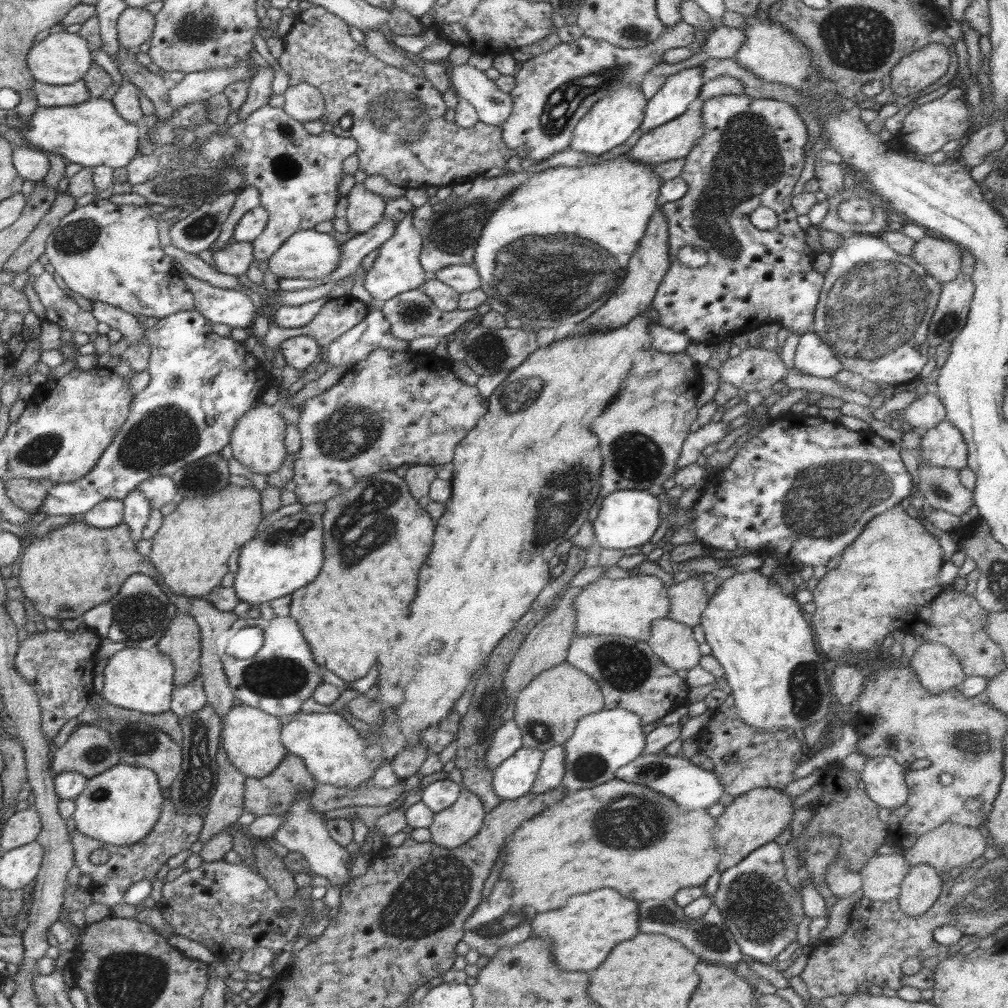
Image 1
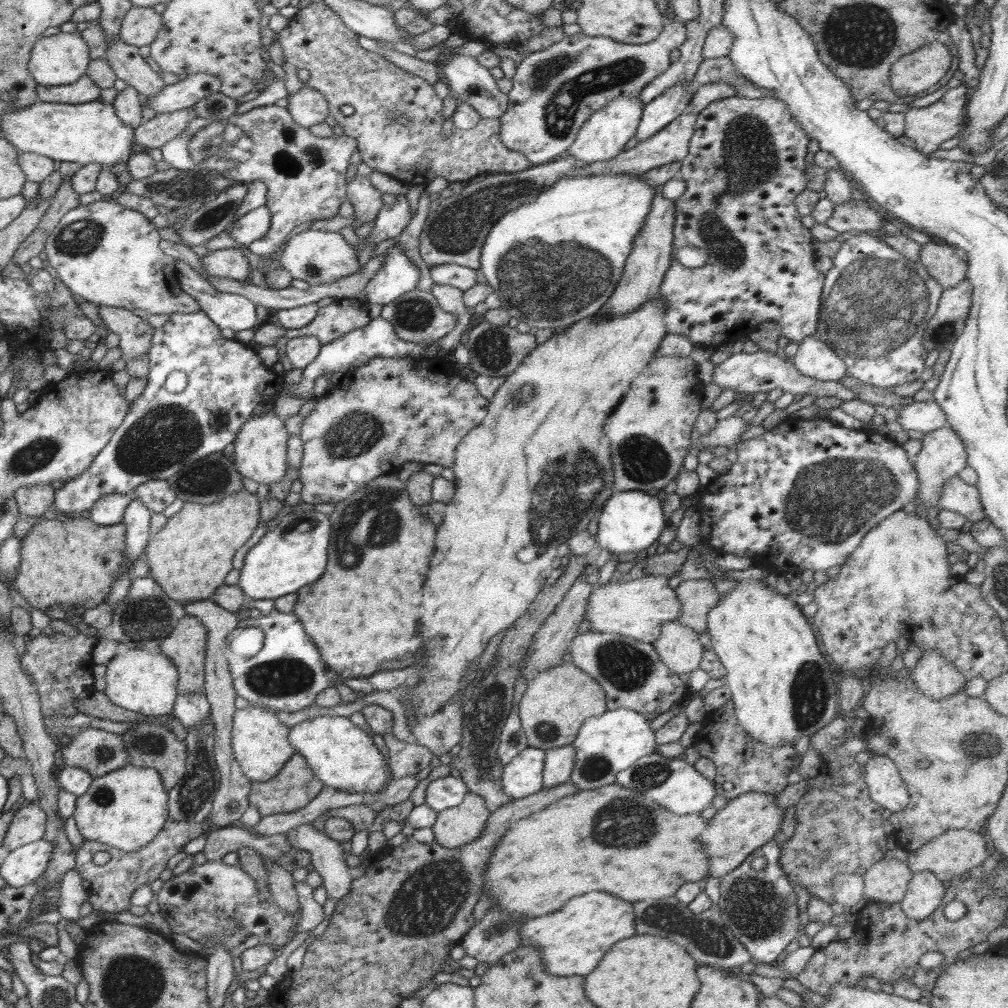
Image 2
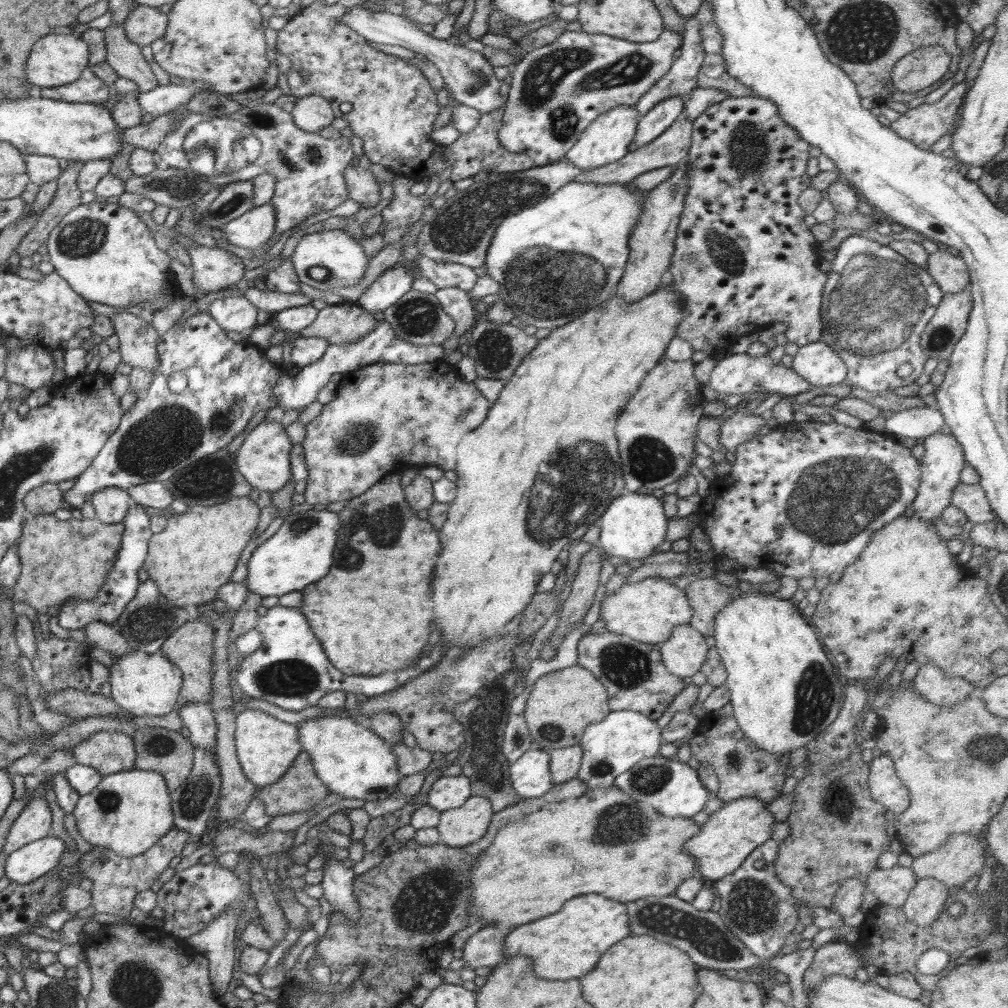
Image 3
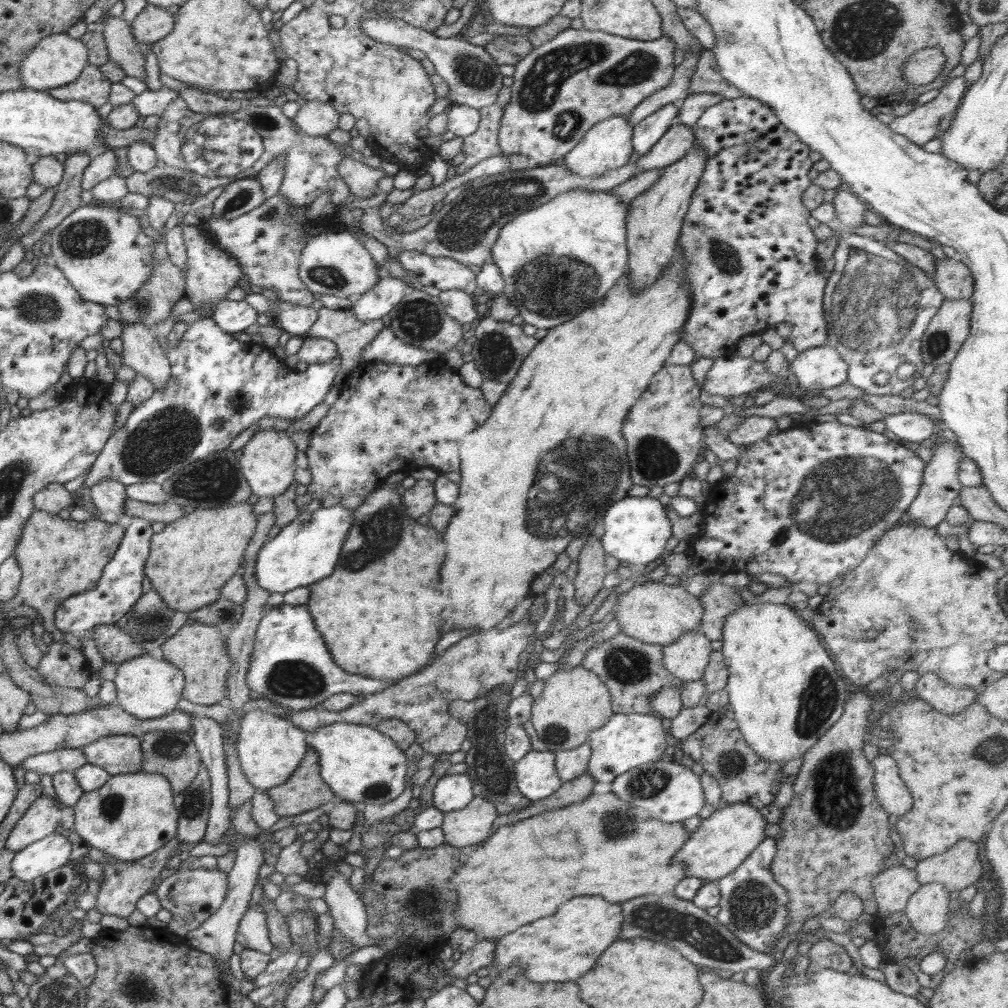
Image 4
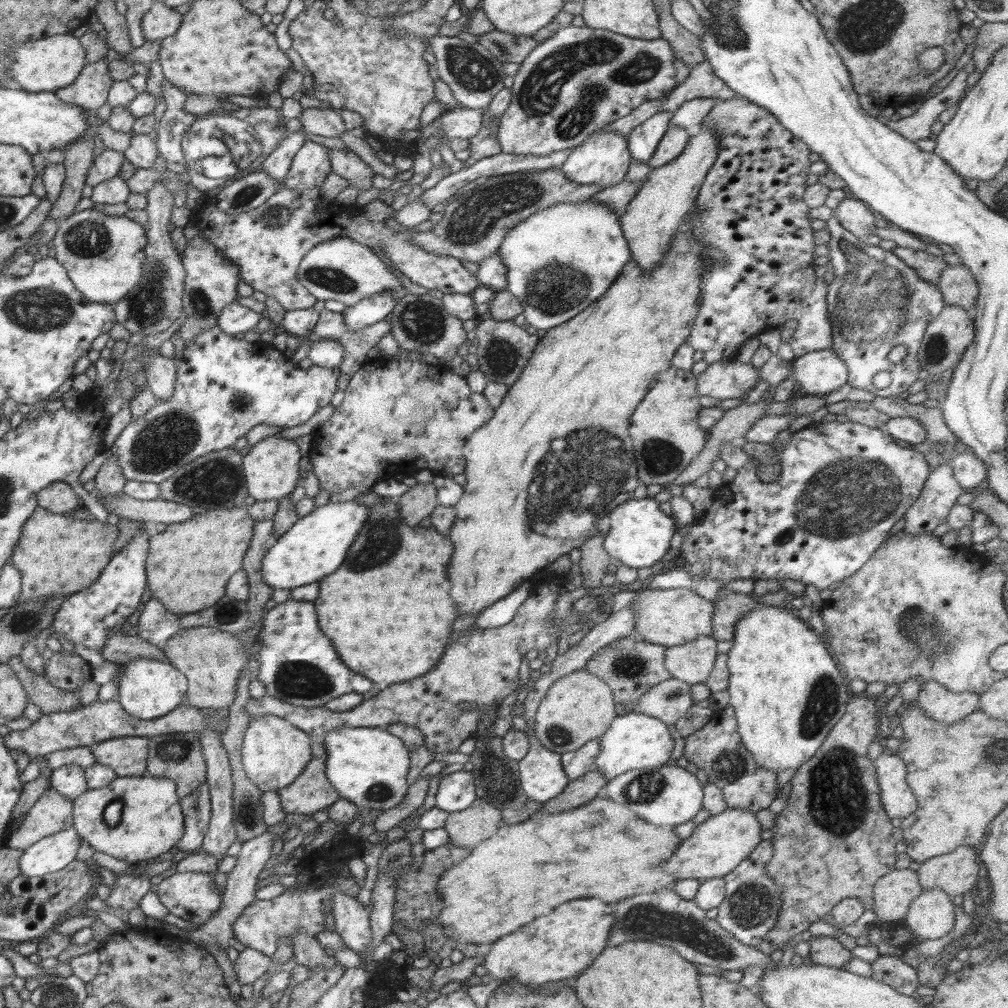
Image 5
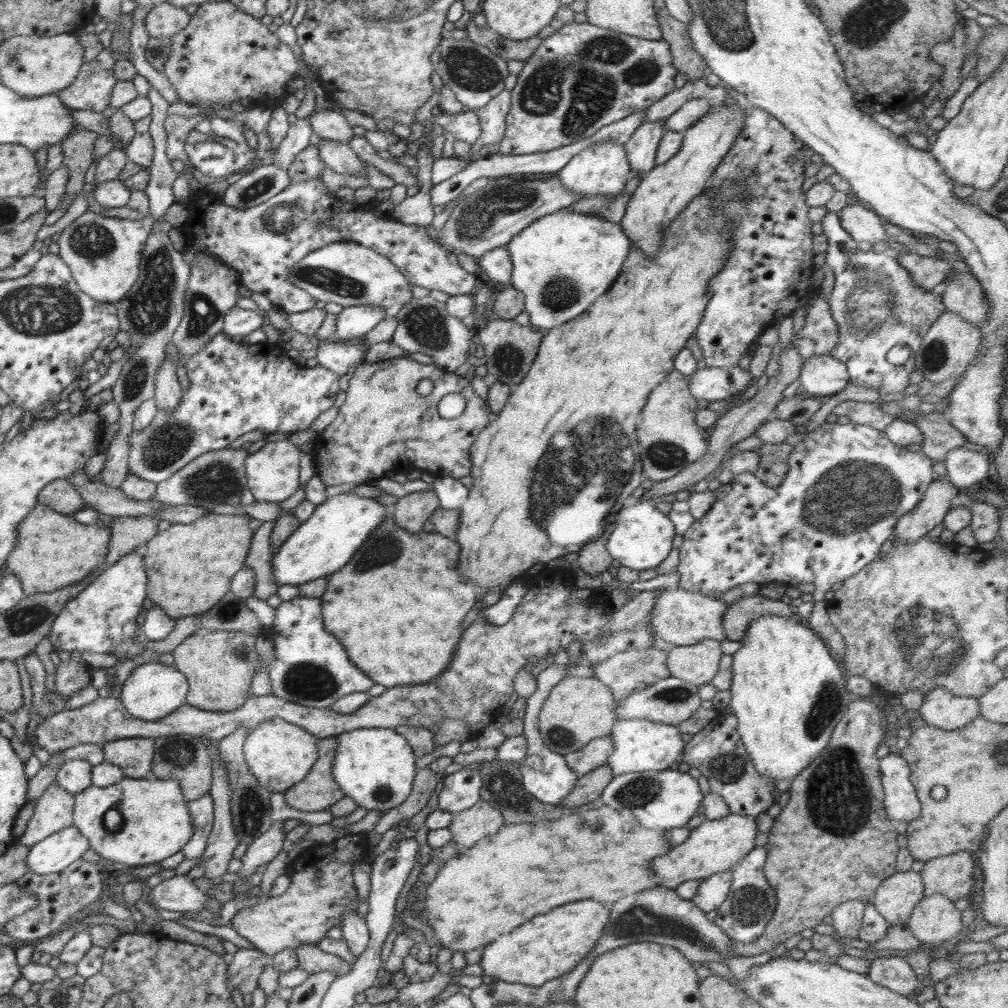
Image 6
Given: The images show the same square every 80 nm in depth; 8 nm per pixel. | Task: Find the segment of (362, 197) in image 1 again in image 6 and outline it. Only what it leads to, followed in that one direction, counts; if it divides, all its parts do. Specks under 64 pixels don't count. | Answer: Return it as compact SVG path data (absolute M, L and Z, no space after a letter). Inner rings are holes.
M317 137L314 143L319 148L324 164L338 174L365 175L365 164L346 143Z

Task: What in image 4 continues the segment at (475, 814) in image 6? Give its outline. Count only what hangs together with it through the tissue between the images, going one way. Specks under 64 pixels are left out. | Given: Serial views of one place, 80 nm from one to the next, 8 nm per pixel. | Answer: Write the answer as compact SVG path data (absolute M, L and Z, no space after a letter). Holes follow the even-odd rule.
M475 796L468 807L460 811L444 812L441 829L444 840L456 848L477 845L494 832L493 822L498 817L494 804Z

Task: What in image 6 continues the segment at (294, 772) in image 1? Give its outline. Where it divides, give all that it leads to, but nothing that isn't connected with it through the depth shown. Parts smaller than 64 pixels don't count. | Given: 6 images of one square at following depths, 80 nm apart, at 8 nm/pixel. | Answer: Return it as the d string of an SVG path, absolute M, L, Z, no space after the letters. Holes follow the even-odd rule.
M336 736L317 742L318 758L307 775L284 791L286 805L302 812L322 811L345 794L333 777L333 760L338 748Z

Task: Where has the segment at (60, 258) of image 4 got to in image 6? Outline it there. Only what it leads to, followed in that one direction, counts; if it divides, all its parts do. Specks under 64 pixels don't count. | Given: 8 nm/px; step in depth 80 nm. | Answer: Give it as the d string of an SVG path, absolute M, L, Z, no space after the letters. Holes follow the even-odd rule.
M87 211L60 232L58 257L68 265L75 283L85 295L99 302L115 303L139 278L142 252L153 226L151 216L136 221L106 218L100 213Z

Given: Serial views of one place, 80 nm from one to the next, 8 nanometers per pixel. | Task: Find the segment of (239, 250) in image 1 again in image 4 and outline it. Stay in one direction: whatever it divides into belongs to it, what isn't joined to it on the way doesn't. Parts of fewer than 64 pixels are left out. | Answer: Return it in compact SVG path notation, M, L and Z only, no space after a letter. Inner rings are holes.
M183 225L182 232L188 258L186 261L185 297L192 301L195 312L201 312L203 317L211 317L215 304L221 301L231 288L238 285L238 281L243 277L242 268L232 256L213 244L200 226ZM210 301L212 303L210 307L208 306L210 312L205 313L200 308L200 304Z

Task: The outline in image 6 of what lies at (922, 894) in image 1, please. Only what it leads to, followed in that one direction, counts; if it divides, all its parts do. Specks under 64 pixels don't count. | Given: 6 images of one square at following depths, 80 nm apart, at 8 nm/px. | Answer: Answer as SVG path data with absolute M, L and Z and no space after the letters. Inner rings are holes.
M924 895L920 899L920 902L914 907L905 926L907 926L912 931L912 934L922 943L933 944L935 942L950 940L956 936L963 938L963 935L967 931L960 917L960 913L961 911L954 907L954 903L944 895Z

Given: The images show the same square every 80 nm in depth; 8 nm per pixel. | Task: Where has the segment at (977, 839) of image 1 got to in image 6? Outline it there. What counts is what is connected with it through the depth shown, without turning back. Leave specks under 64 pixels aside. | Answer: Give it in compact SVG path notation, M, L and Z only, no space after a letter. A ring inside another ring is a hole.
M968 851L927 860L921 874L924 894L944 895L952 902L962 897L974 897L974 861Z

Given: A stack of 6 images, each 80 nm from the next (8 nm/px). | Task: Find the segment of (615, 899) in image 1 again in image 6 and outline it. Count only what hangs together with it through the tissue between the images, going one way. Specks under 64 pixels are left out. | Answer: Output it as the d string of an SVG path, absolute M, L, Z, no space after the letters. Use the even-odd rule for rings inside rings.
M578 900L562 904L548 914L534 916L530 922L518 926L514 932L496 938L482 951L481 966L494 980L542 986L570 972L592 949L608 924L610 908L596 900Z

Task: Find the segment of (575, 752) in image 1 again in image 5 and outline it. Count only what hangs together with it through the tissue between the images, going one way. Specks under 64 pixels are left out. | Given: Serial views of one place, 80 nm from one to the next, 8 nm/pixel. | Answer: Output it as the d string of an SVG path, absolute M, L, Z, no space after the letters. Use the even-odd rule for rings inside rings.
M629 713L614 717L609 727L604 732L604 736L598 738L602 750L596 756L594 764L594 768L599 770L608 781L631 770L661 767L672 763L670 754L674 750L675 742L670 736L667 724L658 720L658 717Z

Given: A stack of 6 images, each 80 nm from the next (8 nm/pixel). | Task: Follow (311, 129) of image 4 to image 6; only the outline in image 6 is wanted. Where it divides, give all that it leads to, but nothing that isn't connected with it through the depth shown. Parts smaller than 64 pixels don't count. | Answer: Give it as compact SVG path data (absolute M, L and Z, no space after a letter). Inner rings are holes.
M329 109L315 110L309 116L309 121L316 138L348 144L349 140L354 137L352 127L346 121L346 117L337 111Z

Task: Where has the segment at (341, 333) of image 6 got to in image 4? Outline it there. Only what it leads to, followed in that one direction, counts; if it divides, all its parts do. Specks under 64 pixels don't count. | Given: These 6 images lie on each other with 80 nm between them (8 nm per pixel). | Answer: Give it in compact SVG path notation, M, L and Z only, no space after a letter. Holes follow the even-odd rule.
M389 274L382 275L382 278L361 294L353 302L350 309L357 316L360 322L370 322L370 320L381 320L404 298L410 290L408 285L400 278Z

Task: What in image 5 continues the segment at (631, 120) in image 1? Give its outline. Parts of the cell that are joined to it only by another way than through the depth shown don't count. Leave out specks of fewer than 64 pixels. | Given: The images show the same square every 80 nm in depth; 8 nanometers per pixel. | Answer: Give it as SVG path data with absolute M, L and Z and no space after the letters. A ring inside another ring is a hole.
M602 127L592 132L581 145L573 148L560 170L572 182L583 185L596 183L600 185L600 190L602 190L612 188L624 180L632 159L627 138L618 131L607 131Z

